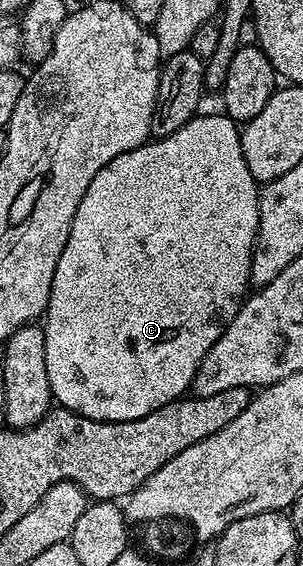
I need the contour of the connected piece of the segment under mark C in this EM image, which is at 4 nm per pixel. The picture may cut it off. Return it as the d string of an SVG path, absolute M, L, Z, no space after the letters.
M221 112L203 114L194 116L190 122L183 124L183 128L179 128L179 132L171 132L171 136L146 141L144 146L136 146L115 156L98 172L95 180L91 180L91 188L87 188L75 212L71 236L67 236L67 248L63 248L63 256L59 256L59 264L55 268L49 308L43 315L47 376L51 380L54 399L66 410L100 422L134 422L169 402L178 401L192 387L203 356L207 356L221 333L229 327L250 289L253 242L257 239L259 224L259 184L247 168L238 123Z

